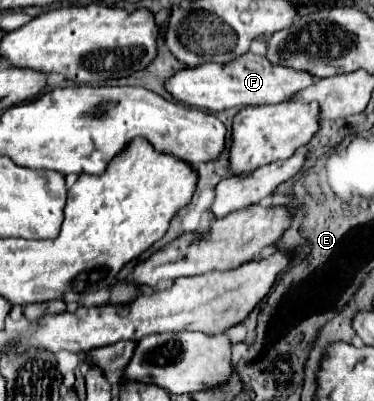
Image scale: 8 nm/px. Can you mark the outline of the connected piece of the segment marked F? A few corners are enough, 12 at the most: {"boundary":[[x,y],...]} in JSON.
{"boundary":[[248,52],[182,68],[164,82],[180,104],[220,112],[280,104],[314,76]]}

